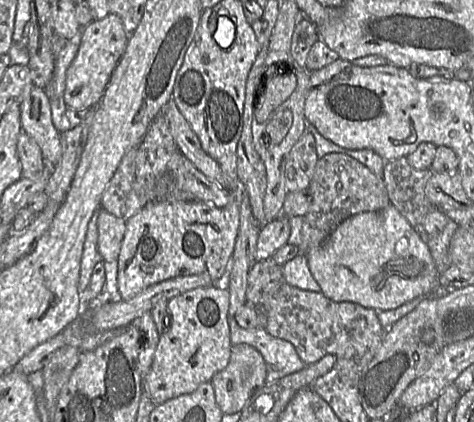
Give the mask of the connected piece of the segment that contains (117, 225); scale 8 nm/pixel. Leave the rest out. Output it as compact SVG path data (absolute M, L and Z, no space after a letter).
M100 207L97 230L97 249L102 260L104 262L116 260L126 231L126 221Z

